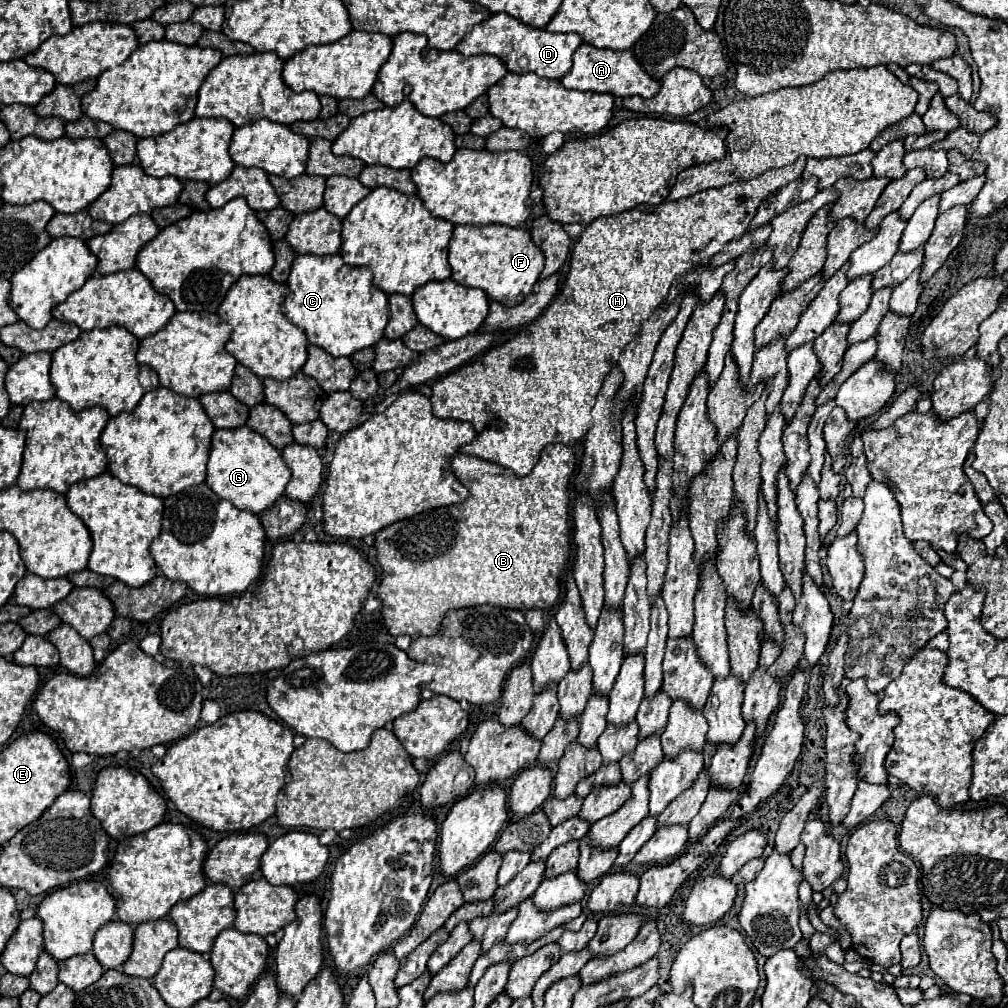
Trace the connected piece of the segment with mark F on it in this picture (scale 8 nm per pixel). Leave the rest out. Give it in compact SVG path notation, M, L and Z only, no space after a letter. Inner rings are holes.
M456 225L448 245L448 261L452 267L452 279L456 283L466 287L480 287L488 293L490 299L506 305L520 303L522 299L526 299L544 269L544 253L540 247L534 245L530 233L520 227L508 225Z

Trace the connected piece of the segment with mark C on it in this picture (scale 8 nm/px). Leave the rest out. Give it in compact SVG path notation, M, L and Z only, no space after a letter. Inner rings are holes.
M336 253L336 255L298 255L292 263L292 271L290 271L290 277L288 277L288 289L290 293L286 295L286 301L282 305L282 311L284 315L288 315L290 321L294 321L298 327L302 327L306 331L306 337L310 341L310 345L318 345L322 349L326 349L332 357L350 357L354 355L356 351L360 349L366 349L366 347L374 347L382 337L384 337L384 327L388 323L388 317L390 317L390 309L388 309L388 295L384 291L380 291L378 287L374 287L372 283L372 271L368 271L366 267L348 267L342 257Z

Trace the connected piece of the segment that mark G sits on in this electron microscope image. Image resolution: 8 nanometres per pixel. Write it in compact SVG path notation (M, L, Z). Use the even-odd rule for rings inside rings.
M250 427L238 429L216 429L208 459L208 487L222 499L234 503L238 509L252 511L260 515L266 507L272 507L282 495L290 479L290 469L286 467L282 453L272 447L262 435Z

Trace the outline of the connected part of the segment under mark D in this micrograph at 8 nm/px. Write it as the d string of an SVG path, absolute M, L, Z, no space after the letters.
M506 13L490 15L490 19L474 25L474 29L458 43L456 51L470 55L496 55L500 57L508 71L512 73L536 73L548 79L562 79L572 67L572 55L582 45L582 37L578 33L550 33L546 29L530 27L520 19L514 19Z

